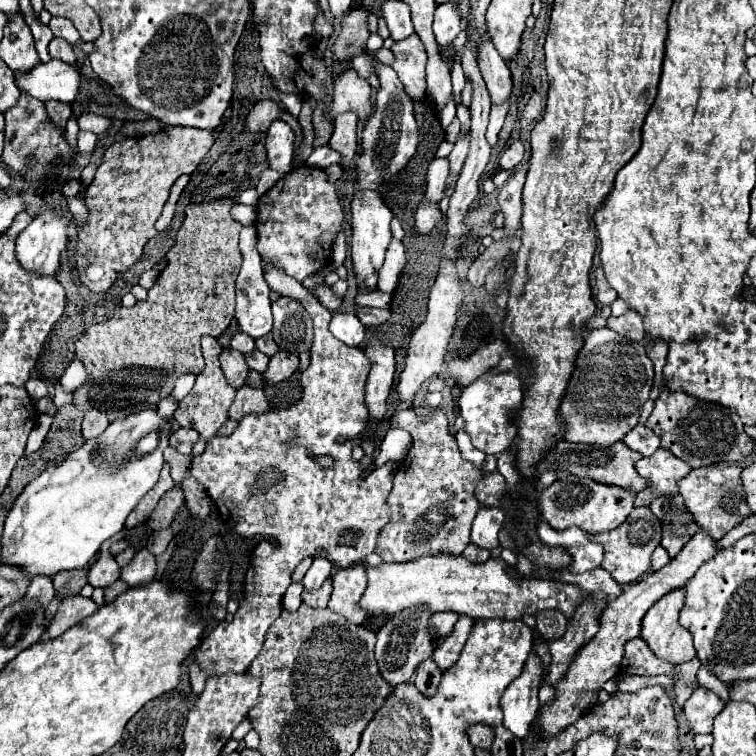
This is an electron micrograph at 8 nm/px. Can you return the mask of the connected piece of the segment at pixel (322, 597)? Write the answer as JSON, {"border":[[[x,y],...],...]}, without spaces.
{"border":[[[331,577],[323,583],[321,589],[315,591],[303,591],[303,601],[311,607],[327,607],[327,601],[331,597]]]}

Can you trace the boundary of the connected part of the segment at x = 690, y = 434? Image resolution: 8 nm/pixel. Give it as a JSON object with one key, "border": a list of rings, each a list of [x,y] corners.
{"border":[[[665,383],[645,427],[653,429],[661,437],[663,449],[669,449],[675,457],[691,463],[691,467],[743,461],[755,447],[755,441],[743,431],[743,423],[737,413],[719,403],[705,403],[697,397],[693,399],[683,391],[669,391]]]}

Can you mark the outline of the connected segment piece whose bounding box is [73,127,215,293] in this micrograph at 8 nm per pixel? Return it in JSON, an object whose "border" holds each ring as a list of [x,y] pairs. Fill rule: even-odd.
{"border":[[[165,127],[159,133],[149,133],[143,137],[129,137],[113,143],[105,155],[103,163],[99,165],[93,183],[87,189],[87,221],[77,235],[77,245],[73,251],[73,267],[77,269],[79,281],[93,293],[105,293],[111,285],[119,279],[121,273],[129,271],[143,255],[145,243],[157,235],[155,221],[161,215],[161,209],[169,197],[169,189],[175,179],[183,173],[191,175],[203,157],[209,153],[211,145],[215,143],[213,131],[197,131],[193,127]]]}

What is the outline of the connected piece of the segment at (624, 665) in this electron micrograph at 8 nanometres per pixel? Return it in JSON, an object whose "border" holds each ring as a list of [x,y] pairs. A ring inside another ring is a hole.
{"border":[[[635,637],[631,641],[625,643],[625,657],[621,661],[621,673],[617,677],[613,677],[607,685],[605,685],[605,691],[609,695],[617,693],[617,683],[621,679],[625,679],[627,675],[661,675],[661,673],[671,673],[673,677],[677,677],[675,673],[675,665],[667,663],[667,661],[661,661],[657,659],[647,643],[641,639],[641,637]]]}

